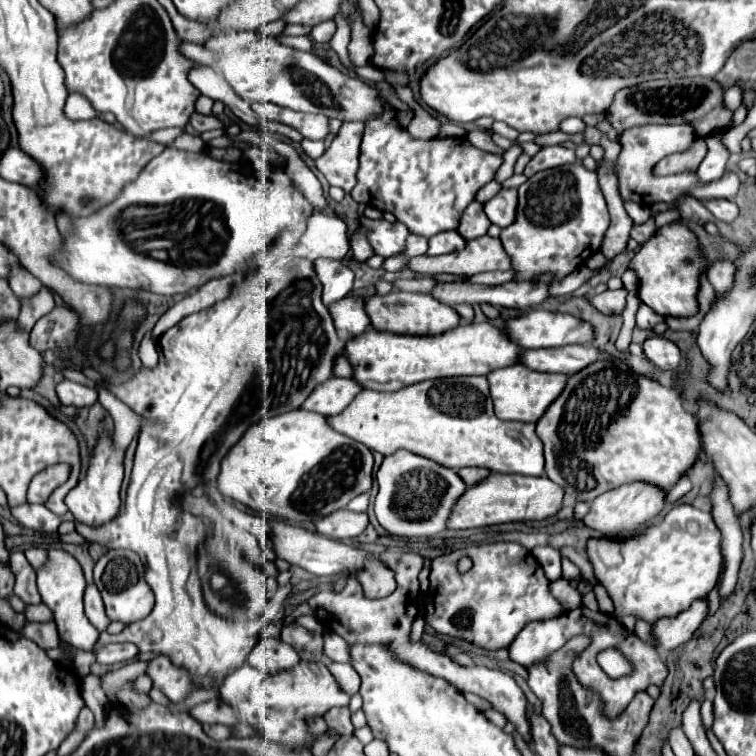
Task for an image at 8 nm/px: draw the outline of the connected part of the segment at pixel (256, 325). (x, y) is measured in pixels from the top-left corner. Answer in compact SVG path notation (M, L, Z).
M287 257L249 273L223 301L181 319L159 337L157 347L159 363L153 369L141 367L121 385L103 383L135 413L161 421L161 429L153 429L149 425L139 433L125 513L103 527L77 525L77 533L81 533L87 541L105 545L107 549L133 549L139 553L145 565L145 579L155 593L155 607L143 621L127 625L119 635L101 633L99 641L129 641L135 643L141 653L167 655L173 665L193 673L195 687L221 687L221 681L245 663L259 637L245 631L245 627L241 629L223 621L205 607L193 555L207 535L211 521L179 511L175 507L175 495L181 495L189 487L215 481L221 459L251 425L261 419L299 409L319 383L333 377L333 361L335 355L343 351L343 341L337 337L333 319L321 303L321 283L317 281L311 261Z

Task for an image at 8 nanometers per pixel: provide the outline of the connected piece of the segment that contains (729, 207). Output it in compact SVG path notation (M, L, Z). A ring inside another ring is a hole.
M709 199L709 201L705 201L705 207L713 213L715 219L721 219L725 223L731 223L739 215L737 205L727 199Z

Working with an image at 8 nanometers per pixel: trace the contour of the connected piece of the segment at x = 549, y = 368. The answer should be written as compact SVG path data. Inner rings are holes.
M565 345L561 349L523 349L519 363L533 371L571 375L599 359L603 357L591 345Z

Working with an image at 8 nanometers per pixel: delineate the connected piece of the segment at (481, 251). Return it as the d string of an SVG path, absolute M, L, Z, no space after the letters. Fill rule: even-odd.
M489 235L477 237L467 243L459 253L449 253L441 257L415 257L407 261L407 269L425 275L451 273L451 275L477 275L485 271L509 271L511 261L499 239Z

